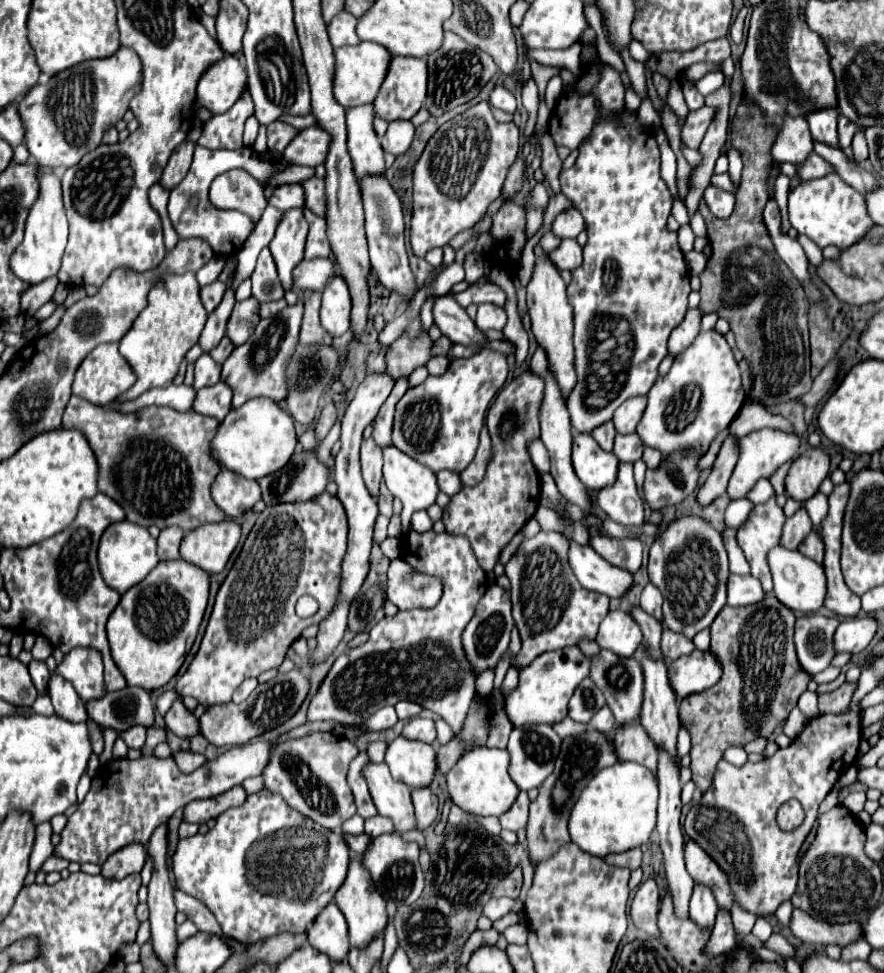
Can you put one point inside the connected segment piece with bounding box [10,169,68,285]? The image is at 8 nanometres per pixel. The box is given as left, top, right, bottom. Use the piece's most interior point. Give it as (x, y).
(39, 256)

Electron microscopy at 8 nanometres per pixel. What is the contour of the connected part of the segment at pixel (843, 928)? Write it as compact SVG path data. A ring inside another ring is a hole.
M794 909L790 929L802 943L808 943L814 947L826 947L826 945L846 947L846 945L856 943L858 939L864 937L858 931L858 923L828 925L828 923L812 919L810 915L806 915L800 909Z

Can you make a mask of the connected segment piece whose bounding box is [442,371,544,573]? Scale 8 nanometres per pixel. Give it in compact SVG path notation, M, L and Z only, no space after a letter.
M532 371L520 373L498 391L486 415L486 427L492 439L492 459L486 467L486 475L476 487L462 487L454 497L450 497L450 503L442 511L446 533L466 537L486 573L490 573L498 563L502 547L538 509L540 475L528 455L528 443L540 437L542 399L544 379Z

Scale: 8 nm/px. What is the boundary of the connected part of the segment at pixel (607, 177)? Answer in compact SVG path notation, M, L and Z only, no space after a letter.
M622 109L616 115L610 117L598 117L594 121L592 133L582 141L582 145L578 147L578 159L574 163L574 167L566 169L560 173L560 185L562 185L562 193L574 203L574 207L582 213L582 217L586 219L586 231L588 231L588 243L584 245L584 263L572 271L572 281L568 283L568 301L574 309L574 347L576 347L576 373L578 373L578 383L570 393L568 398L568 412L572 419L572 427L580 433L590 433L596 427L610 421L614 411L630 397L638 397L638 395L646 395L652 387L652 383L656 383L658 377L658 365L660 361L666 357L666 341L670 337L670 331L684 319L686 311L688 311L688 293L690 293L690 281L688 281L688 271L686 271L686 261L684 261L684 253L678 247L678 239L676 233L670 233L666 229L666 219L670 215L672 209L672 193L668 191L664 179L660 177L660 151L656 145L654 135L648 131L648 127L642 125L642 121L638 119L638 111L630 111L630 109Z

